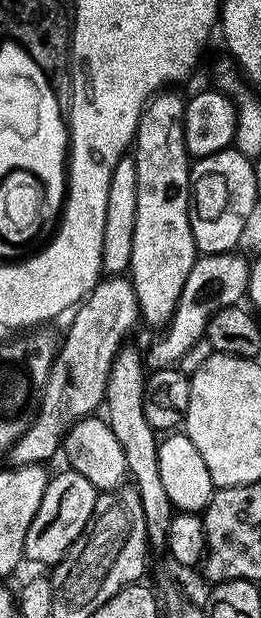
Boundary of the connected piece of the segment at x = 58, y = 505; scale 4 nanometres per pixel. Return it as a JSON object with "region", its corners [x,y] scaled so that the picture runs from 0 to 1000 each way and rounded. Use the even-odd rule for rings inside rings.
{"region":[[[261,764],[199,775],[165,803],[165,816],[149,820],[130,848],[103,862],[96,901],[142,906],[161,913],[211,919],[257,900],[257,893],[318,867],[349,835],[364,828],[364,816],[379,794],[318,770]]]}

